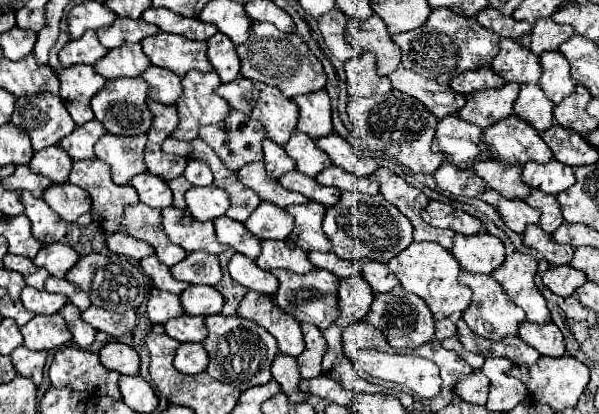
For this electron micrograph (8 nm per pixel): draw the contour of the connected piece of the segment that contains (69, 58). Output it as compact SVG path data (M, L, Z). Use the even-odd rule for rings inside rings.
M91 30L91 32L85 32L83 38L67 42L61 48L61 52L59 52L59 60L61 60L63 68L69 68L69 66L79 64L79 62L83 62L83 64L95 64L105 54L107 54L107 48L103 48L99 44L97 34Z

